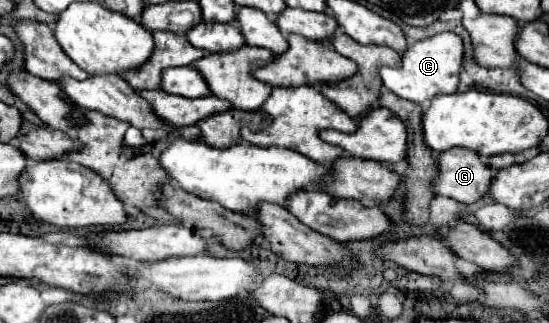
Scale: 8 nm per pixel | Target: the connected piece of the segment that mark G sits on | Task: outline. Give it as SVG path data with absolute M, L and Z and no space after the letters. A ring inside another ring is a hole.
M451 148L435 156L439 162L439 176L433 186L435 194L455 198L461 204L475 204L487 196L493 182L491 166L473 150Z

